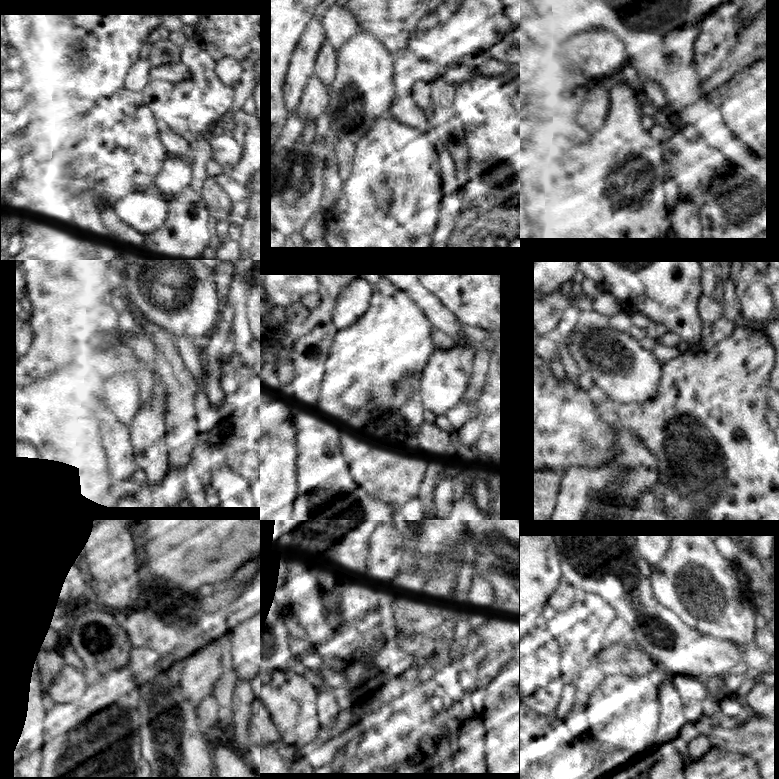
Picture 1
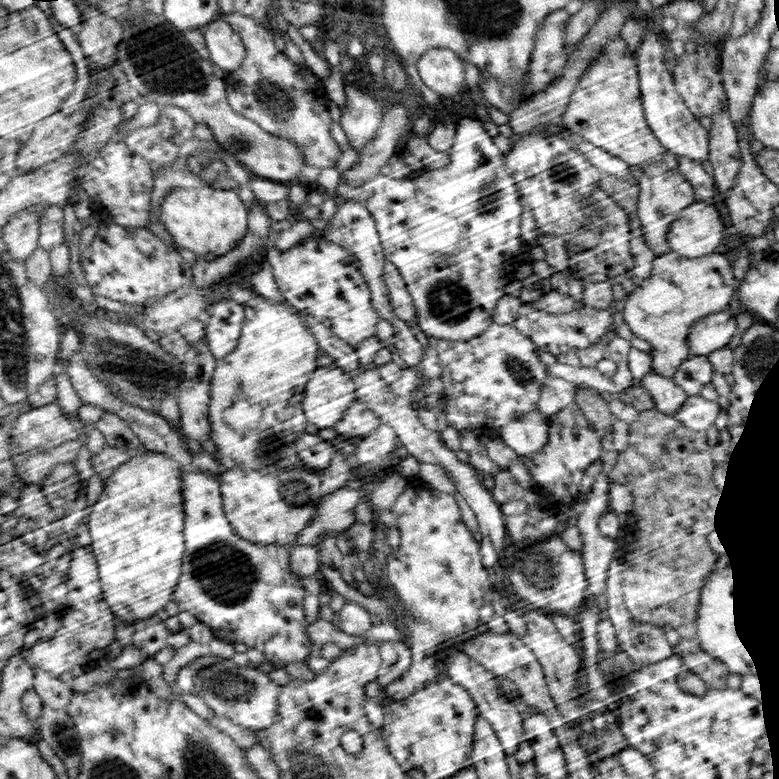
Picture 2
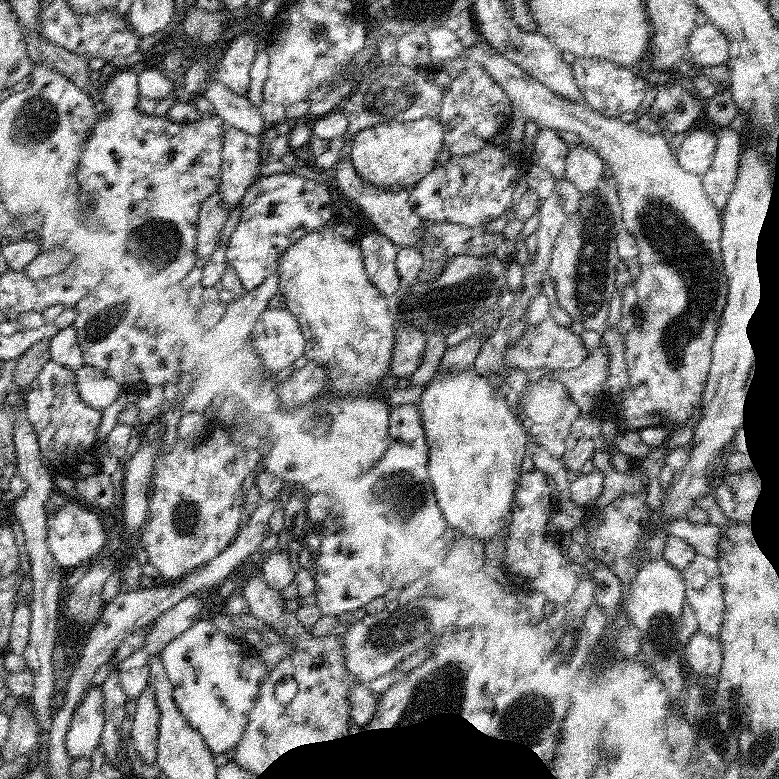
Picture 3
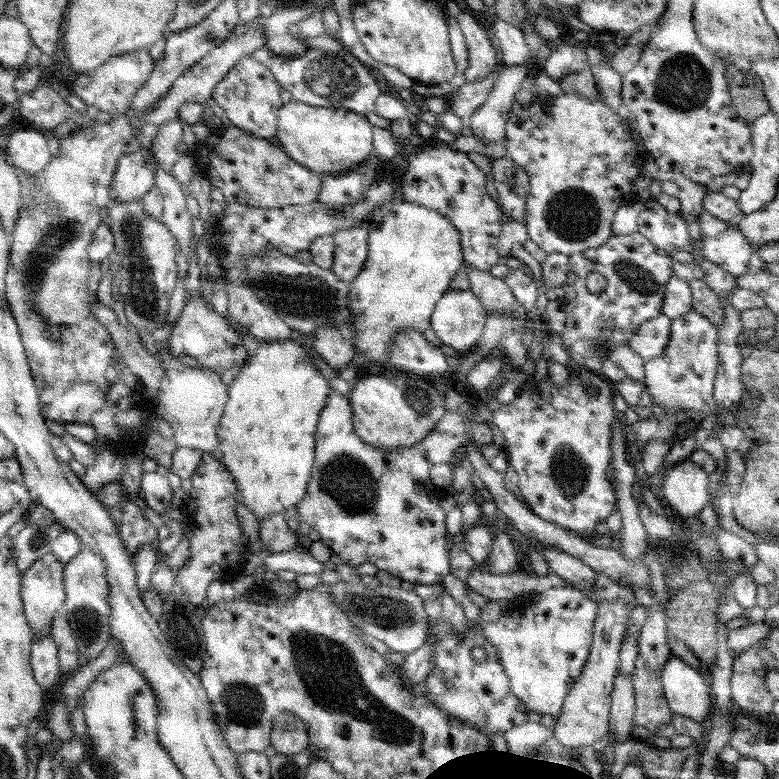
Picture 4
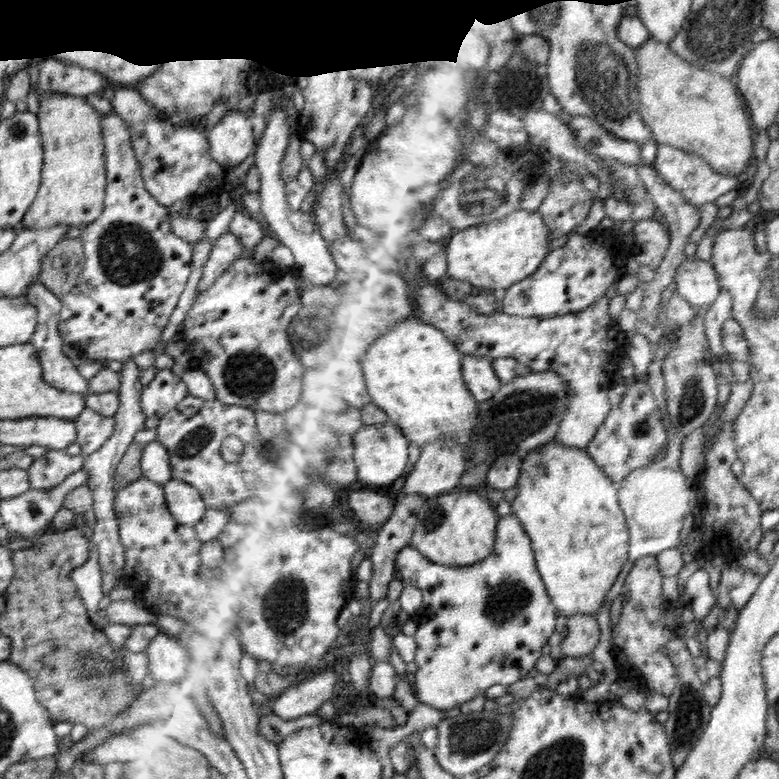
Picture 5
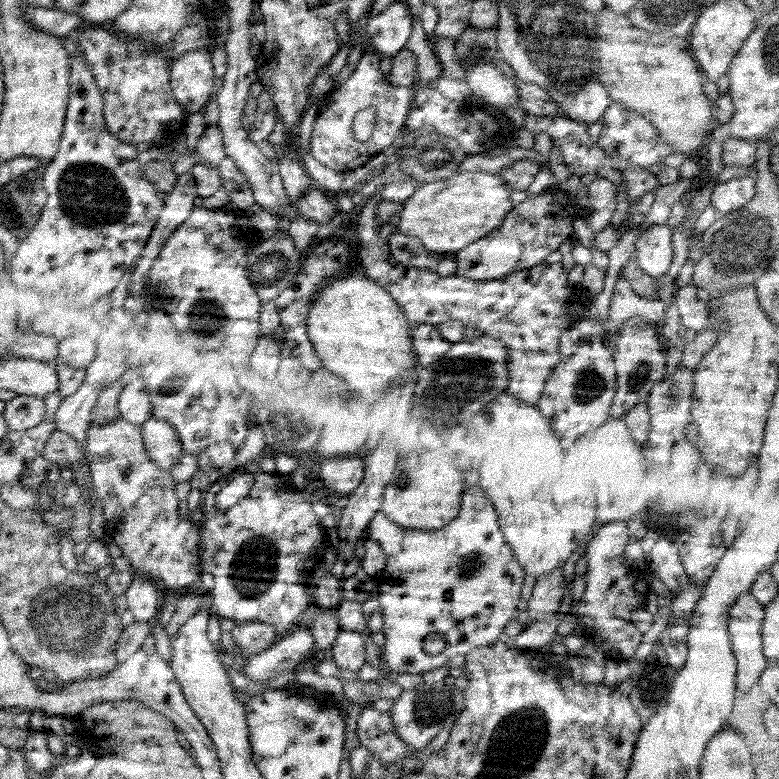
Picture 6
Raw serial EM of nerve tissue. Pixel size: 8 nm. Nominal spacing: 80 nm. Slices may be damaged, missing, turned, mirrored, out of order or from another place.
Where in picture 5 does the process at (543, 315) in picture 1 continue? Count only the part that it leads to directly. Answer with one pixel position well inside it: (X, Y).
(582, 637)

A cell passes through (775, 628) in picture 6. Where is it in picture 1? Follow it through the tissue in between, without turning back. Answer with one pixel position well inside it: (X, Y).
(301, 68)

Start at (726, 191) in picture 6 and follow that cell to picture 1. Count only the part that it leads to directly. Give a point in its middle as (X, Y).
(68, 685)

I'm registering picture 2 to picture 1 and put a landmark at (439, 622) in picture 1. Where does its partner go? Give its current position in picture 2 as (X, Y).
(36, 460)

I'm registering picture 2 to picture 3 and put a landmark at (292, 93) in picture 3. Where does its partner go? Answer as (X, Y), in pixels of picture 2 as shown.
(302, 157)

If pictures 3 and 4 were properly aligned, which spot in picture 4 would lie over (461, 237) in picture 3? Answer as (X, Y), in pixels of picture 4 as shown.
(267, 225)

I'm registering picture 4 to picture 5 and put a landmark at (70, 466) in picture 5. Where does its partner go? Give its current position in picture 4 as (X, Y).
(759, 287)

